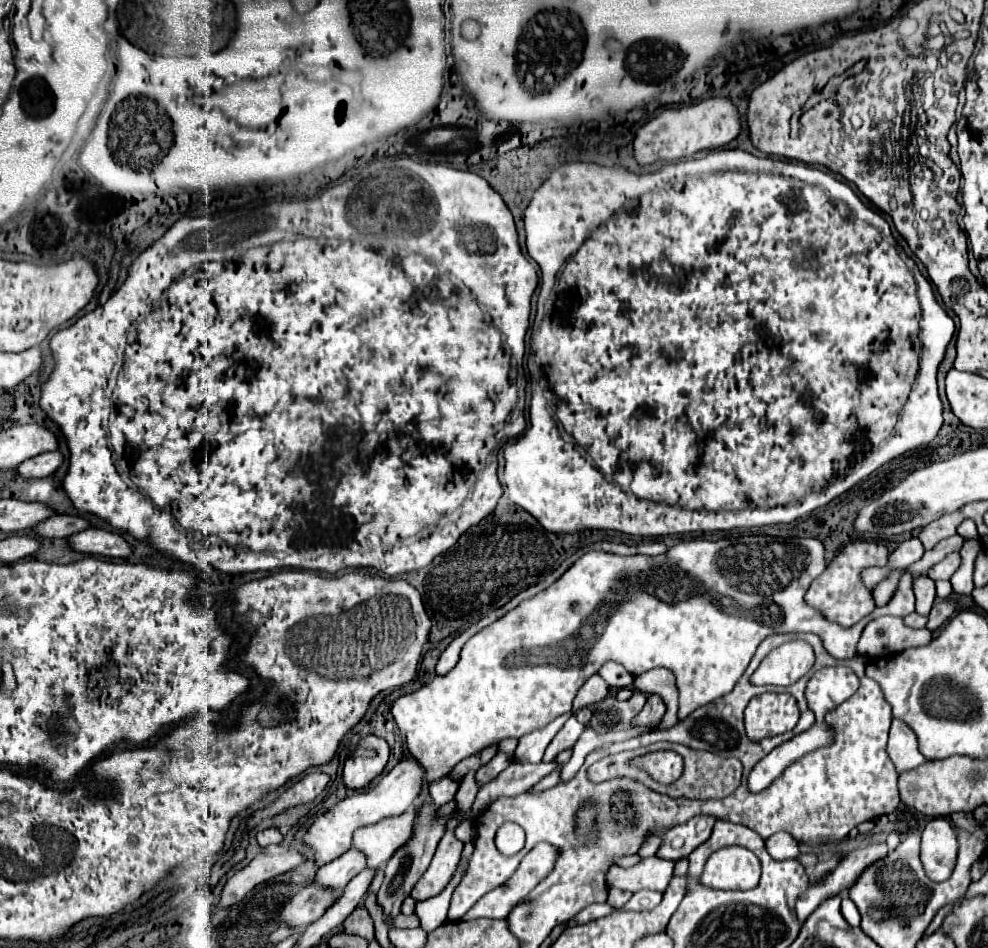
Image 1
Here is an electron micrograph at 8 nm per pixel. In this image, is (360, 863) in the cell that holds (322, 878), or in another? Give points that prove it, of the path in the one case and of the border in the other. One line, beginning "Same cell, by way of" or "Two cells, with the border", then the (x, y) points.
Same cell, by way of (335, 878), (344, 869)

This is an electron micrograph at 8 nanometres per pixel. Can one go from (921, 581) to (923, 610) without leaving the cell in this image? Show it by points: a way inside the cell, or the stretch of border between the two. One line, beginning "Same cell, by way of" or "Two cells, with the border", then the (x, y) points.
Same cell, by way of (921, 596)

